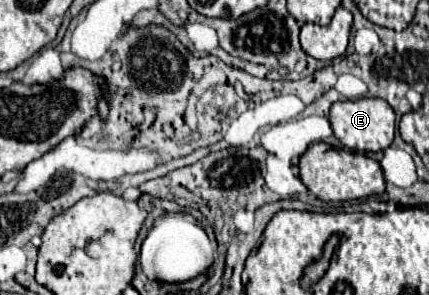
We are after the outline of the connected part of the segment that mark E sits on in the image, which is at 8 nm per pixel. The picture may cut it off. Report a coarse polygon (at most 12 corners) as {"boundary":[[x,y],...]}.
{"boundary":[[380,98],[332,104],[342,146],[386,150],[396,114]]}

